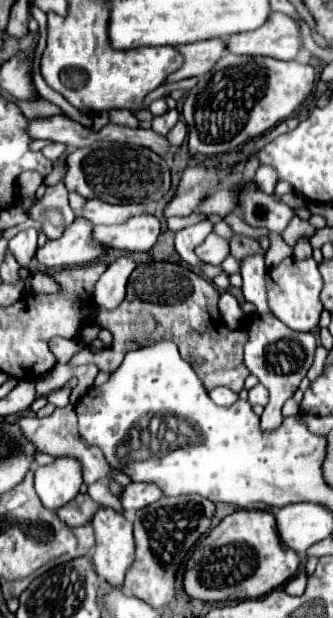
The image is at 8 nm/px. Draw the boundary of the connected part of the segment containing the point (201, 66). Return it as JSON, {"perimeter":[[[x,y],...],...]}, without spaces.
{"perimeter":[[[220,38],[176,46],[176,50],[184,56],[184,64],[180,66],[180,70],[168,76],[167,83],[178,82],[192,76],[204,76],[218,62],[218,58],[226,52],[224,40]]]}

